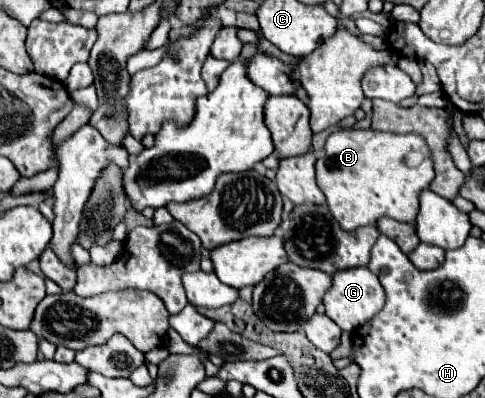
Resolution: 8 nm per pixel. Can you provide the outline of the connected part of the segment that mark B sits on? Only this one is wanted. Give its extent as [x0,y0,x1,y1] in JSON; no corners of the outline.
[315,130,435,230]

